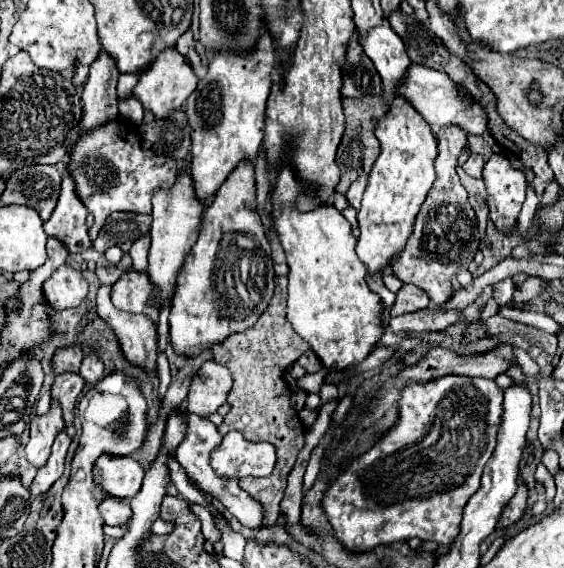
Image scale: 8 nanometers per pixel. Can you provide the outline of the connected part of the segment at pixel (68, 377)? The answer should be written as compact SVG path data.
M62 373L52 383L52 399L60 403L66 425L74 423L74 409L82 389L84 389L84 379L74 373Z

